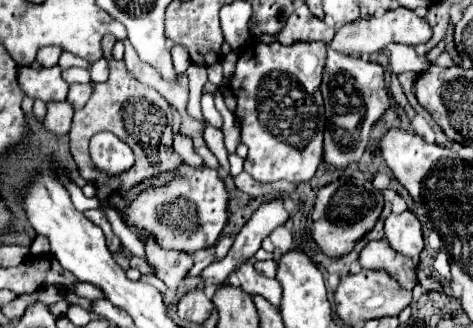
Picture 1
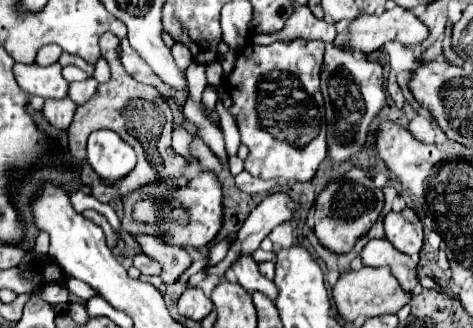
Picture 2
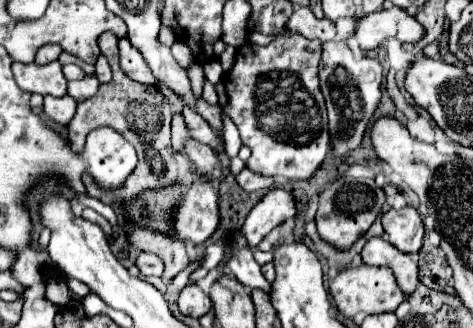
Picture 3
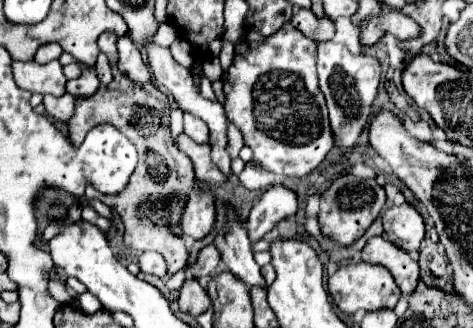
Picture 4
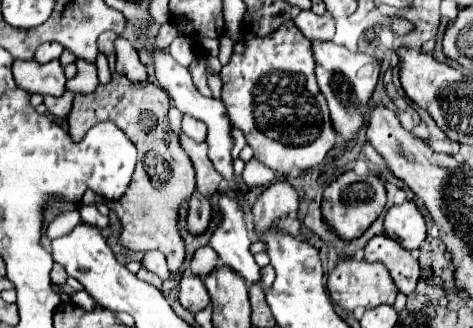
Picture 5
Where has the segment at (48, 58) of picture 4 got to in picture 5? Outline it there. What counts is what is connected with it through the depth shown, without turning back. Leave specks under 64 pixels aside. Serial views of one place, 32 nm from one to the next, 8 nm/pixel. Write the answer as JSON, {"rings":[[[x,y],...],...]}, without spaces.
{"rings":[[[46,42],[46,44],[42,44],[42,46],[36,50],[34,60],[38,60],[40,64],[50,62],[50,60],[56,60],[56,58],[60,58],[62,50],[64,50],[64,48],[62,48],[60,44],[56,44],[56,42]]]}

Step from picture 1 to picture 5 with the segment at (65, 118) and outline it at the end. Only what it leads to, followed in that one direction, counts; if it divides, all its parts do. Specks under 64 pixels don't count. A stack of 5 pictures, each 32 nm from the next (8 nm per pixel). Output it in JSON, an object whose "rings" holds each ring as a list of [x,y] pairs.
{"rings":[[[64,92],[62,96],[44,96],[44,104],[46,104],[46,110],[50,114],[54,114],[56,118],[68,118],[70,110],[72,110],[72,100],[74,100],[74,94],[72,92]]]}

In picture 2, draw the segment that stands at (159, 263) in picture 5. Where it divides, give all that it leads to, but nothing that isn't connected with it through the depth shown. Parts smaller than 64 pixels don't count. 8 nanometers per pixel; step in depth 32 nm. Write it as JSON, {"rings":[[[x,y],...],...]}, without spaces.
{"rings":[[[144,253],[134,257],[133,266],[138,268],[142,275],[146,276],[159,276],[161,272],[160,264]]]}

